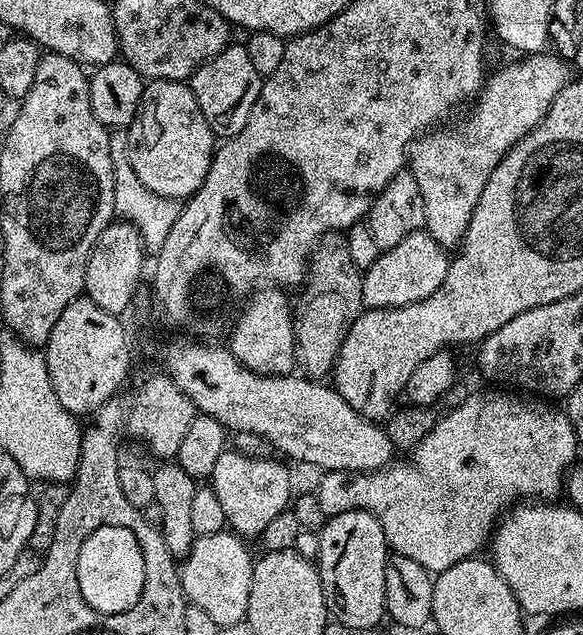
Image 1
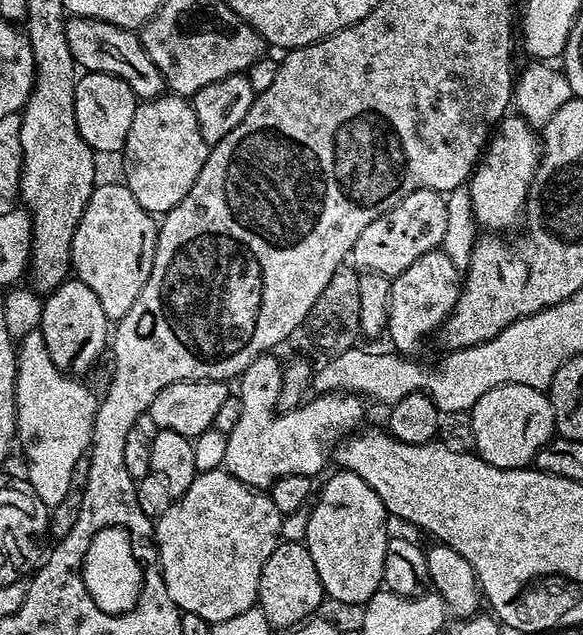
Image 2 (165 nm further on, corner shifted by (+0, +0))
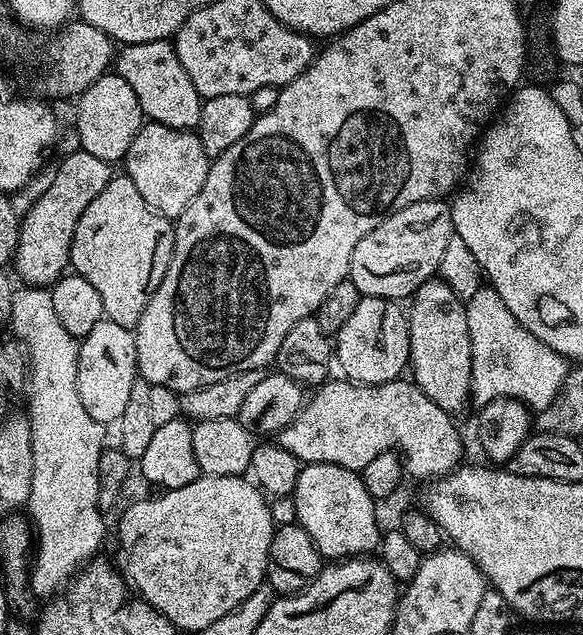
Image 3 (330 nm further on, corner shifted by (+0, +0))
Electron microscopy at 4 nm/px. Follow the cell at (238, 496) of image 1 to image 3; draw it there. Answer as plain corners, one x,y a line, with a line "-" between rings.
338,378
338,380
325,381
315,392
317,392
313,398
305,403
301,408
299,416
284,429
283,432
277,433
276,442
283,446
284,449
290,451
295,457
301,460
301,463
307,464
334,464
340,465
343,468
350,469
352,471
360,471
366,467
371,459
376,458
378,454
387,451
393,451
396,449
405,458
405,471
416,478
426,478
425,480
439,479
444,475
448,475
453,469
459,467
462,456
462,438
453,422
455,420
448,412
442,410
440,406
430,402
430,398
426,397
426,394
422,393
420,387
418,387
413,381
406,378
399,378
392,380
384,384
356,384
344,378

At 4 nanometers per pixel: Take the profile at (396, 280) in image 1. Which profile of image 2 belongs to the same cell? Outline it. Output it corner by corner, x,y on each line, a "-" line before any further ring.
443,250
435,252
427,252
422,254
416,262
406,266
406,270
402,270
402,274
391,277
389,286
389,302
388,302
388,323
386,336
392,339
391,347
401,354
416,354
423,342
424,336
428,336
437,331
444,319
454,310
454,306
460,297
462,287
461,269
454,266
454,262
450,262
450,258
446,258

